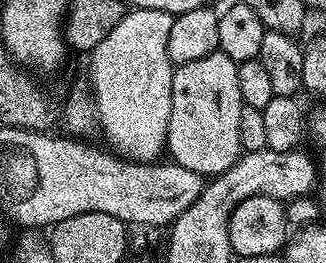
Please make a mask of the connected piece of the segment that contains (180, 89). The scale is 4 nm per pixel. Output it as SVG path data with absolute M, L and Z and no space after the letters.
M216 51L205 55L205 59L193 59L193 63L180 65L173 72L166 152L169 157L171 153L170 160L174 164L189 167L189 171L197 171L205 179L229 171L229 167L233 167L233 163L241 156L239 124L244 103L241 99L241 86L237 84L238 70L236 61L229 59L229 55Z

